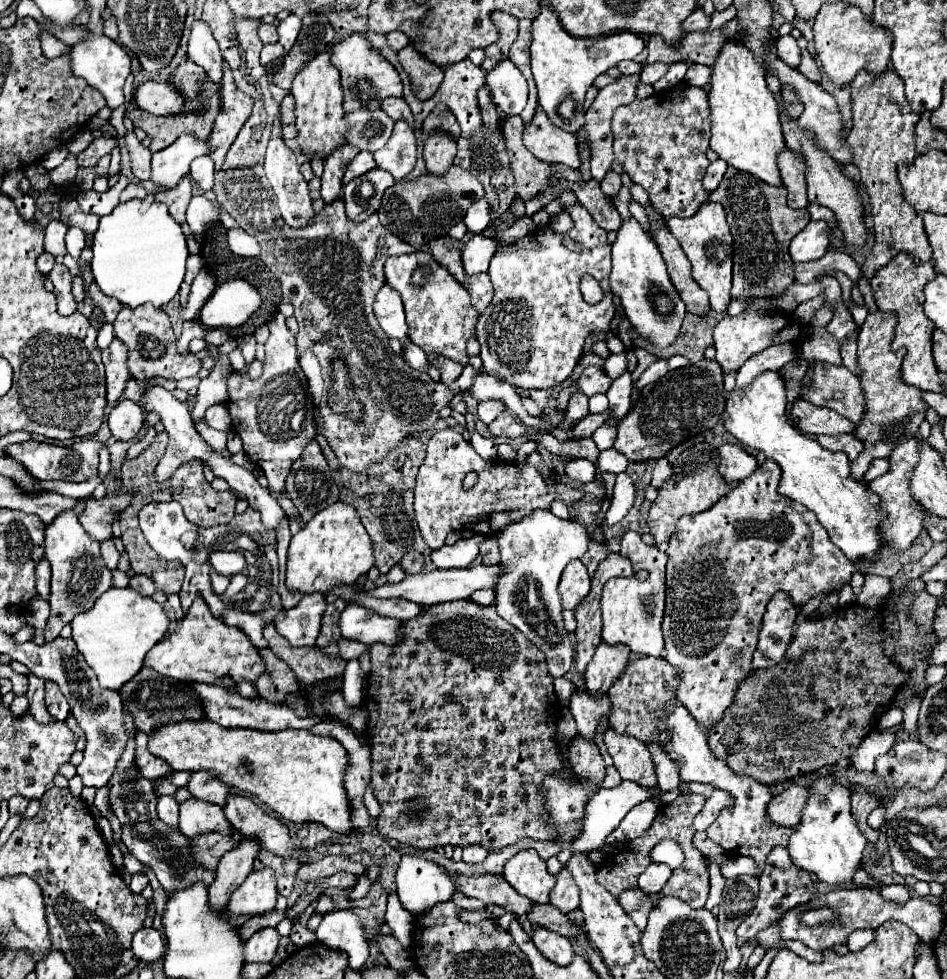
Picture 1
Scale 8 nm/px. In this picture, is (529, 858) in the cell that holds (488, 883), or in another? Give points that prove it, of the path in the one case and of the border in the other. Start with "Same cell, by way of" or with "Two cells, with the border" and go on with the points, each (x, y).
Two cells, with the border (503, 874), (507, 884), (510, 884), (511, 888), (515, 889), (515, 892), (528, 897), (530, 901), (533, 901), (533, 904)

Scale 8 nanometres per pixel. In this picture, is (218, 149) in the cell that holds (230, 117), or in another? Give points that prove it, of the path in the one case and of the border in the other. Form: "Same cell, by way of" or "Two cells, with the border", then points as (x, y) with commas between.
Same cell, by way of (220, 151)

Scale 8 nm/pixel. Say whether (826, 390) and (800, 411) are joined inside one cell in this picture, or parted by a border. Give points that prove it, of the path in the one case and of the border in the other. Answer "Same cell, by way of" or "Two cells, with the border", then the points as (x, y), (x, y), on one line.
Two cells, with the border (803, 396), (806, 401), (810, 401), (810, 403), (817, 406), (833, 409), (855, 424)

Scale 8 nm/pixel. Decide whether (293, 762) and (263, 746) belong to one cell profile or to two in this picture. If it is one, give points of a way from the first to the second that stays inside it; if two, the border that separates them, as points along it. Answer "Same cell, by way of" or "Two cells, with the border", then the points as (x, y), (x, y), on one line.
Same cell, by way of (278, 757)

